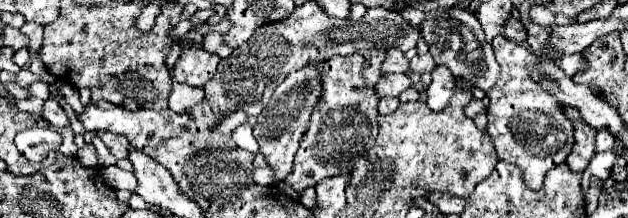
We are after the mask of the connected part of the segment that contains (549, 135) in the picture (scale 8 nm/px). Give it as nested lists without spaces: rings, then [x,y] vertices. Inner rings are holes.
[[[503,35],[493,39],[493,49],[497,63],[501,65],[501,77],[495,87],[487,93],[489,109],[487,109],[487,133],[497,149],[497,157],[505,163],[513,163],[523,169],[523,177],[527,187],[539,189],[543,185],[543,177],[549,169],[565,163],[567,155],[573,149],[573,123],[559,107],[557,97],[545,91],[533,77],[529,75],[531,67],[535,69],[541,61],[535,53],[531,53],[525,45],[517,45],[507,41]]]

